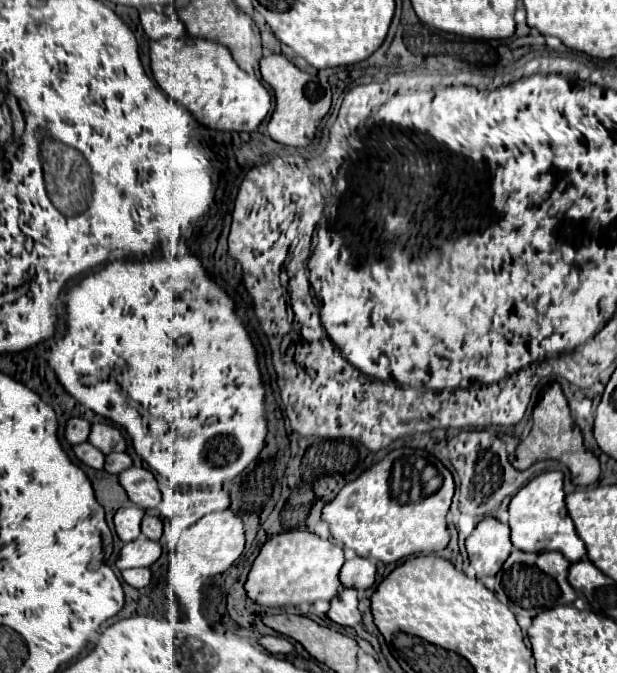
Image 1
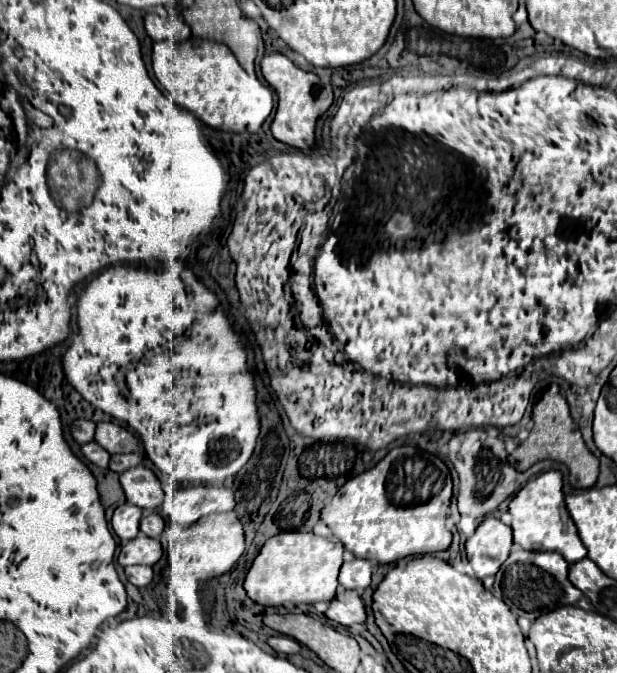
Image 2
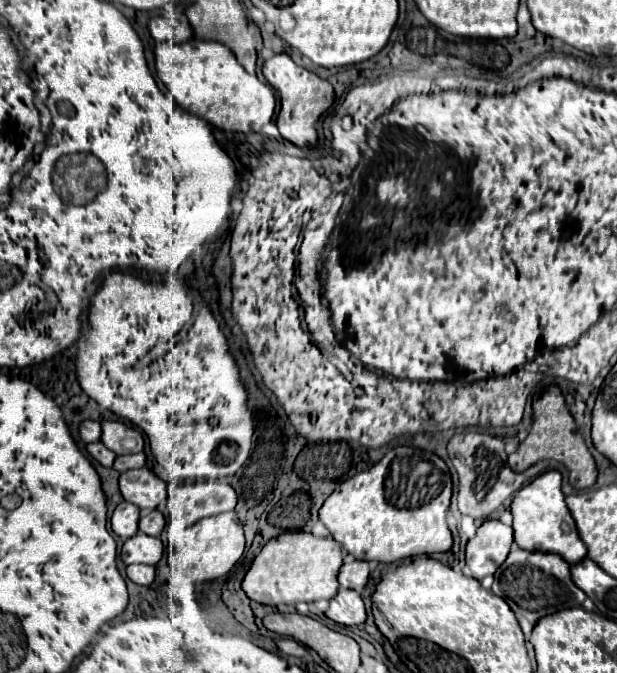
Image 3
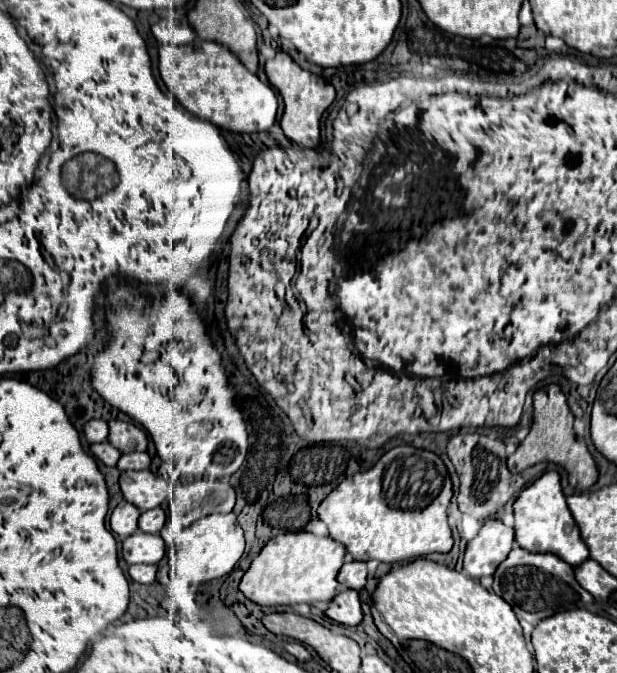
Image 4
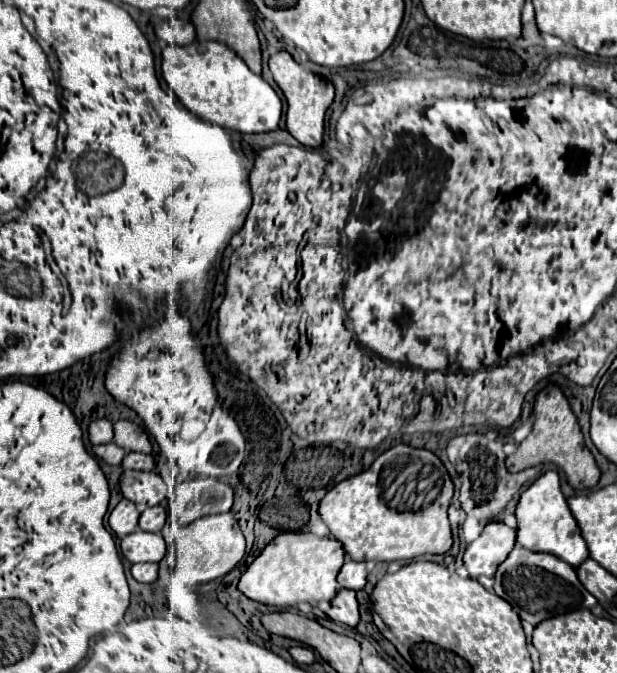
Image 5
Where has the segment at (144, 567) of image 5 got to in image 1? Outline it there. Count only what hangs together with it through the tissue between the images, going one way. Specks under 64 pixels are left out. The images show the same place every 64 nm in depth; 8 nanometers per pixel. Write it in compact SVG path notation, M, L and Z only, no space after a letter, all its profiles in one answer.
M130 568L130 570L122 570L122 578L134 586L134 588L144 588L150 582L150 570L148 568Z

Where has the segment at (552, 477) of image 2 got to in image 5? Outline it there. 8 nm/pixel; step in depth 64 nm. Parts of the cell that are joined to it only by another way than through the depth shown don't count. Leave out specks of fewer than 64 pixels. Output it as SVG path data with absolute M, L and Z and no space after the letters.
M546 472L542 474L528 490L522 492L518 506L516 506L516 518L518 518L518 544L522 544L528 550L536 552L548 552L558 556L560 560L572 564L578 568L588 558L588 546L580 534L580 528L566 504L566 498L560 490L558 474Z

